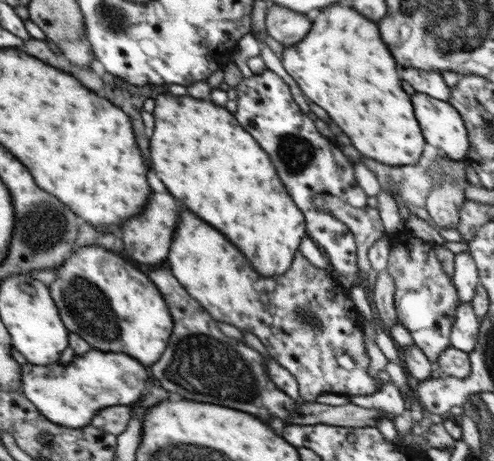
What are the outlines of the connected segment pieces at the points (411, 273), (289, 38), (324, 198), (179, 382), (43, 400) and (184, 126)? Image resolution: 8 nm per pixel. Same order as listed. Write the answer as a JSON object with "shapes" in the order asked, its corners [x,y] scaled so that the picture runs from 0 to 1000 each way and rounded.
{"shapes":[[[[816,499],[791,514],[781,586],[800,616],[798,664],[806,698],[830,718],[836,744],[856,759],[879,798],[887,798],[889,768],[913,751],[913,711],[935,655],[913,599],[903,594],[887,564],[881,538],[883,531],[842,518]]],[[[551,4],[543,11],[536,46],[540,74],[577,104],[607,91],[628,69],[628,52],[632,48],[615,30],[603,30],[575,13],[551,13]]],[[[636,421],[632,443],[644,456],[664,458],[684,477],[704,488],[719,518],[723,570],[729,590],[757,594],[745,549],[765,521],[785,512],[779,505],[779,490],[771,479],[763,451],[717,451],[711,445],[700,445],[696,434],[666,425],[664,421]]],[[[320,579],[320,586],[304,590],[304,603],[312,603],[312,612],[320,612],[320,629],[328,629],[336,646],[344,646],[344,672],[352,672],[352,698],[360,698],[360,716],[352,716],[352,742],[340,742],[336,751],[336,777],[328,777],[328,785],[316,785],[304,798],[312,803],[312,820],[324,829],[324,837],[340,850],[364,855],[364,863],[377,863],[377,868],[441,876],[441,881],[490,889],[502,898],[522,898],[522,907],[534,907],[534,911],[559,902],[583,915],[595,885],[619,868],[607,859],[595,868],[571,850],[543,816],[534,774],[526,772],[516,757],[510,759],[506,751],[498,751],[492,738],[453,729],[437,707],[437,692],[429,690],[393,646],[385,646],[389,640],[364,620],[360,603],[344,586]]],[[[182,759],[170,772],[154,772],[142,790],[99,790],[77,794],[57,783],[45,792],[47,855],[67,872],[75,887],[83,892],[101,915],[132,924],[134,928],[166,928],[184,920],[186,909],[202,889],[223,881],[255,879],[275,872],[287,850],[296,846],[300,833],[300,803],[271,777],[255,768],[223,768],[223,764],[202,764],[202,759]]],[[[324,204],[316,213],[316,278],[304,299],[308,364],[336,399],[344,421],[368,434],[393,464],[417,473],[425,490],[441,490],[449,508],[466,508],[466,525],[482,525],[498,542],[498,560],[514,568],[522,594],[536,601],[575,594],[591,573],[611,521],[621,514],[615,466],[575,408],[543,332],[478,265],[478,247],[449,230],[385,208]]]]}

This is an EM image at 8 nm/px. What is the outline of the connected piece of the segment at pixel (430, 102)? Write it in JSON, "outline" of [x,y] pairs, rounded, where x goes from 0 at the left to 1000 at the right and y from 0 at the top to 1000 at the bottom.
{"outline":[[[838,204],[834,208],[834,226],[838,226],[838,243],[842,256],[854,273],[858,299],[862,308],[872,312],[883,325],[891,343],[941,349],[949,332],[951,306],[949,291],[935,260],[933,247],[909,221],[862,208],[862,204]]]}

